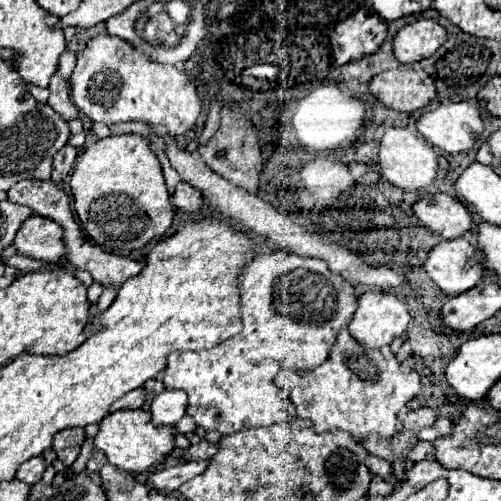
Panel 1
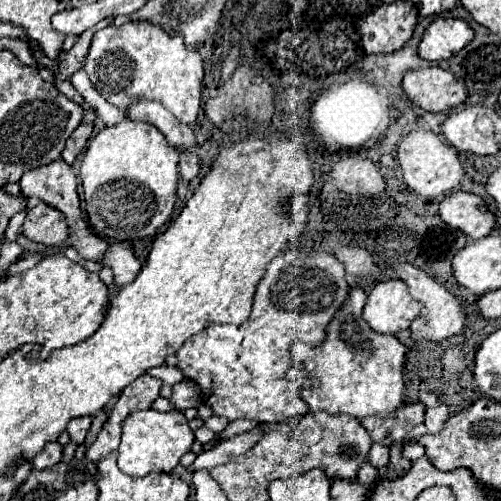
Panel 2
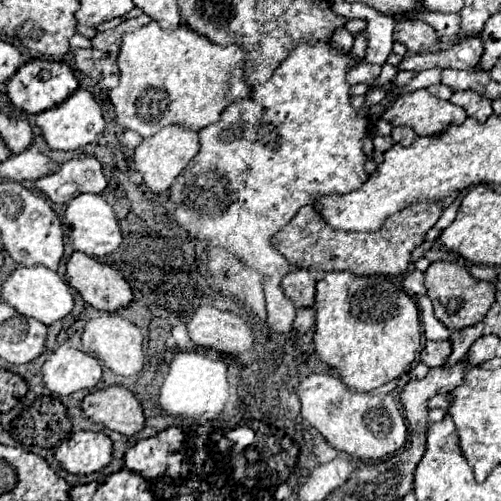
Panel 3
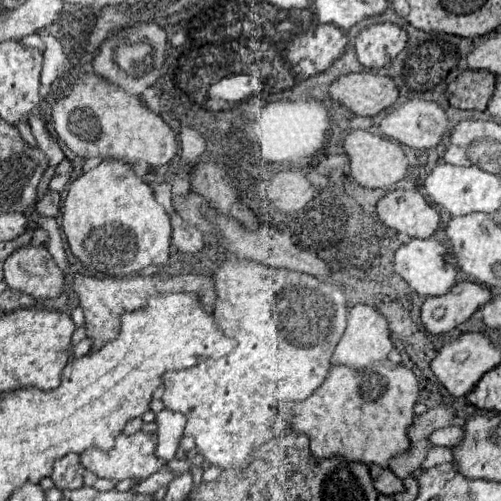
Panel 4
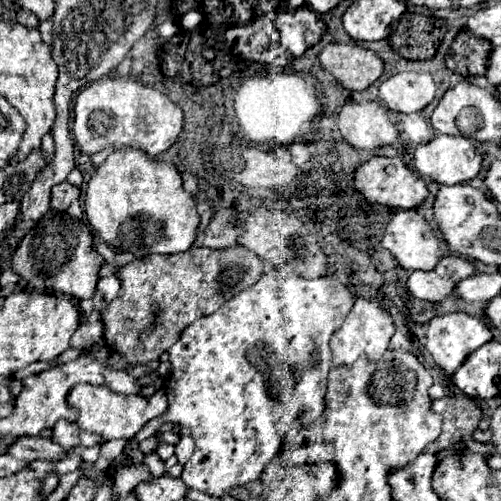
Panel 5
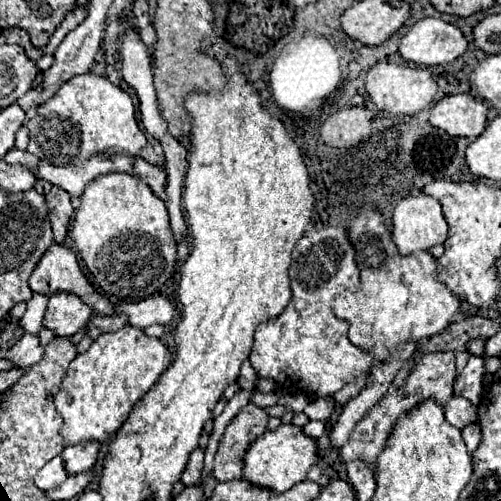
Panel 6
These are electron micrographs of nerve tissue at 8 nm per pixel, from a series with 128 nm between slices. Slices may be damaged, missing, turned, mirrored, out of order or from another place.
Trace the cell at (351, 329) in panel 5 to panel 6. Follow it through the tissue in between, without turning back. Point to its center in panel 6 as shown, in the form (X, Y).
(419, 221)

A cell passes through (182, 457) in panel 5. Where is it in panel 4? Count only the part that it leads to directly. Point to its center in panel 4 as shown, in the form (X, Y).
(179, 467)

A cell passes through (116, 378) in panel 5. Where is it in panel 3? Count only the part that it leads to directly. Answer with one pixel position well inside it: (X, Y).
(404, 134)

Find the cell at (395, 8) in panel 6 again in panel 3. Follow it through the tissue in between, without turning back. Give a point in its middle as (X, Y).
(113, 407)

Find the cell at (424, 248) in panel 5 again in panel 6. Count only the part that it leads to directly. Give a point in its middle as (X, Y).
(495, 154)

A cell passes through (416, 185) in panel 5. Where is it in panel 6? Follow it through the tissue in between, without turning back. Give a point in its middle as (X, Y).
(462, 116)

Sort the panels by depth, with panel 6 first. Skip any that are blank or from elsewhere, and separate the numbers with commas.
6, 2, 1, 4, 3, 5

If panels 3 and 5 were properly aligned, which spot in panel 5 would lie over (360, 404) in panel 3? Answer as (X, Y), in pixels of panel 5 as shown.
(125, 123)

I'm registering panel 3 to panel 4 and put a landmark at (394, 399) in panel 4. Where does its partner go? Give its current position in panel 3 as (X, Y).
(140, 97)

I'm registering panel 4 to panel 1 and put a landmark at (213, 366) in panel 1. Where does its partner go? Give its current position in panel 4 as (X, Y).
(208, 385)

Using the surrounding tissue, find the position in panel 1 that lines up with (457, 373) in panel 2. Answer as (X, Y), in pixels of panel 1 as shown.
(447, 379)

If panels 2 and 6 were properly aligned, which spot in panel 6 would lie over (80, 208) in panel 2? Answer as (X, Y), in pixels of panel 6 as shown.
(97, 284)

